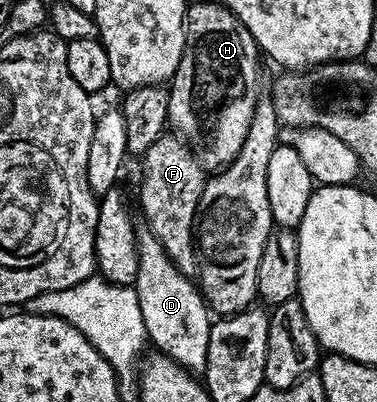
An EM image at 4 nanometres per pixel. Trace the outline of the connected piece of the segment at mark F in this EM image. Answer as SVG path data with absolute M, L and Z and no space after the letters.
M165 133L158 141L154 141L154 145L150 145L150 149L142 157L142 163L144 163L144 180L140 183L140 203L144 206L144 213L148 217L147 226L152 235L158 237L162 249L166 249L176 268L186 276L195 276L198 271L198 212L206 172L193 155L192 148L172 133Z

